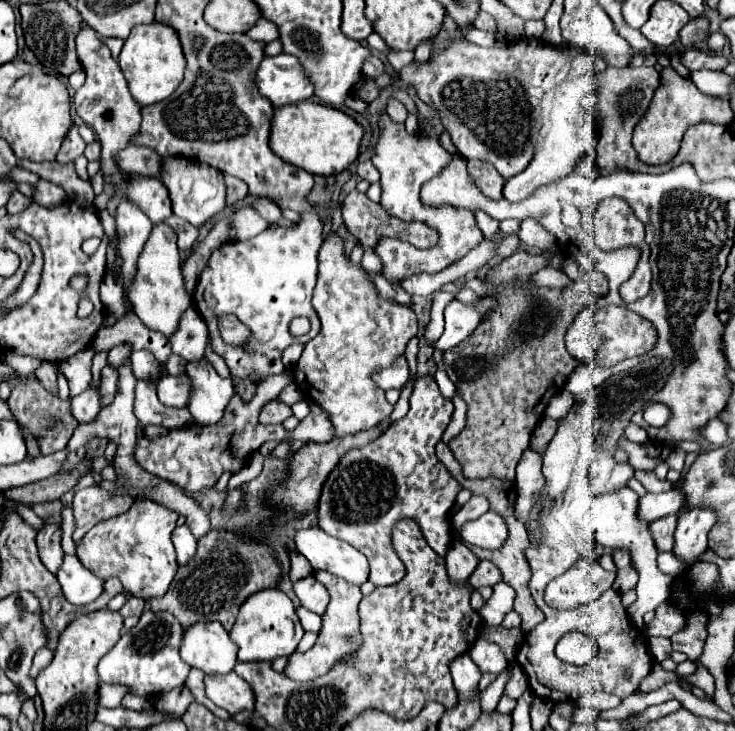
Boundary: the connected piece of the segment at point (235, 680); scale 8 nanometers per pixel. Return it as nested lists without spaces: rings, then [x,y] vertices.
[[[234,672],[218,676],[208,674],[204,678],[206,696],[220,708],[228,710],[230,714],[240,710],[254,710],[254,694],[252,688]]]

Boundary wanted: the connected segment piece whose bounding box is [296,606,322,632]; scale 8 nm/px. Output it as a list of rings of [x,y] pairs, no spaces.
[[[296,608],[296,614],[298,614],[298,618],[300,618],[300,622],[302,622],[302,626],[304,626],[304,630],[310,630],[310,632],[318,632],[320,630],[320,616],[318,614],[314,614],[314,612],[308,612],[306,608]]]

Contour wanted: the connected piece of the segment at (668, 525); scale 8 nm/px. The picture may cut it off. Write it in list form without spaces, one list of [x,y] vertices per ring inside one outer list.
[[[666,516],[650,522],[650,530],[654,536],[654,542],[658,544],[658,552],[672,550],[674,548],[674,528],[676,528],[678,516]]]

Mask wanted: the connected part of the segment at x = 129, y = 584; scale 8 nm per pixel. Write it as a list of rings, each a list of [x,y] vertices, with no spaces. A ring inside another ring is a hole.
[[[136,498],[124,514],[94,524],[94,528],[90,528],[90,532],[76,542],[76,556],[98,578],[108,580],[116,576],[130,596],[142,600],[164,596],[178,570],[174,544],[170,540],[176,520],[178,512],[150,498]]]

